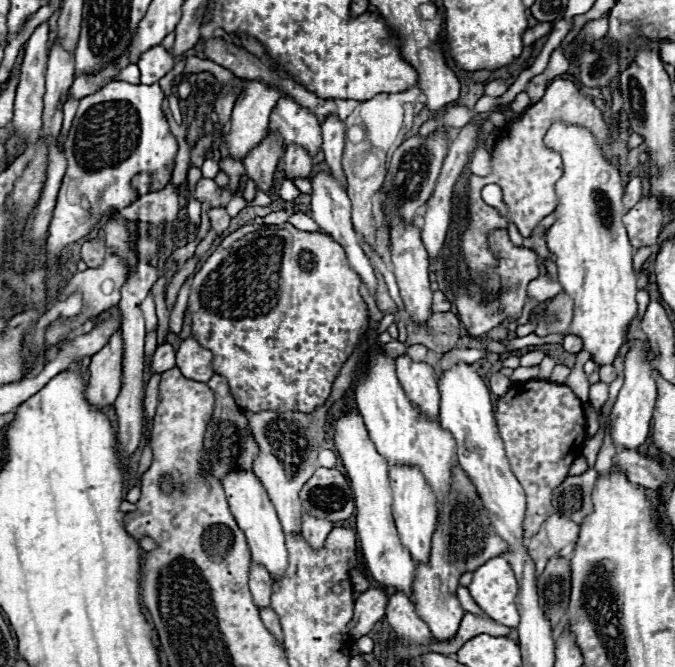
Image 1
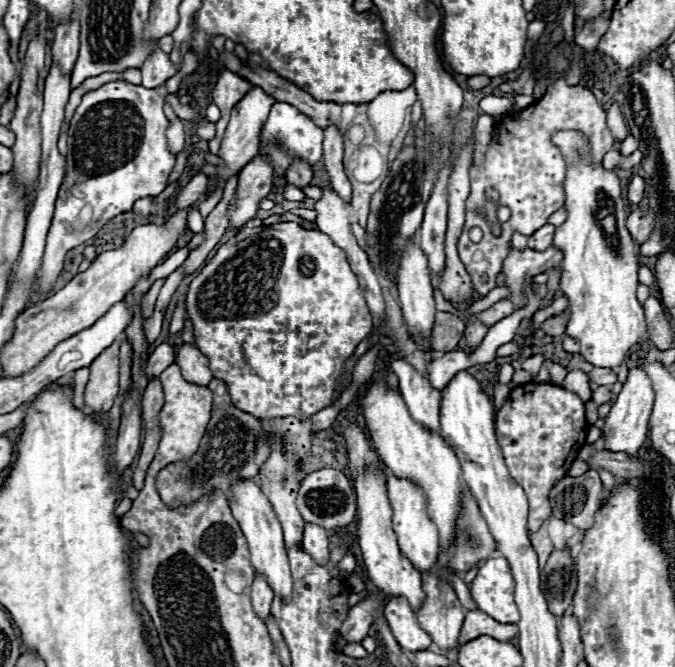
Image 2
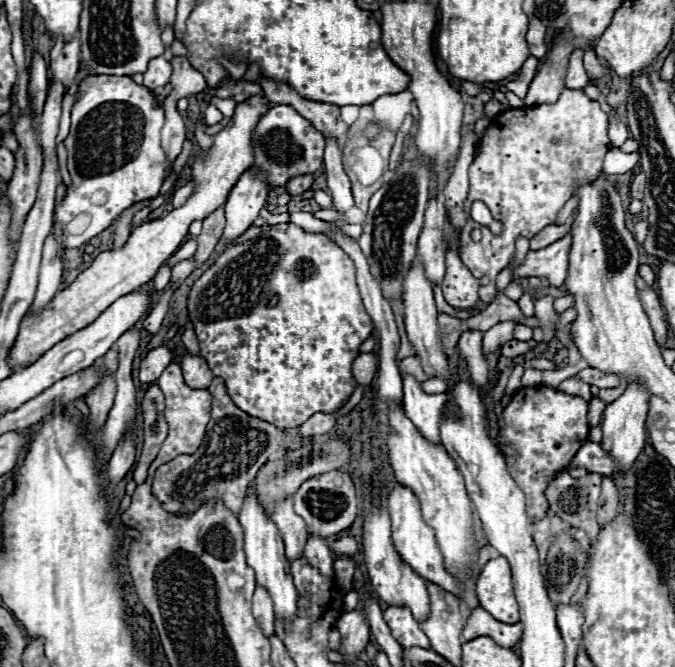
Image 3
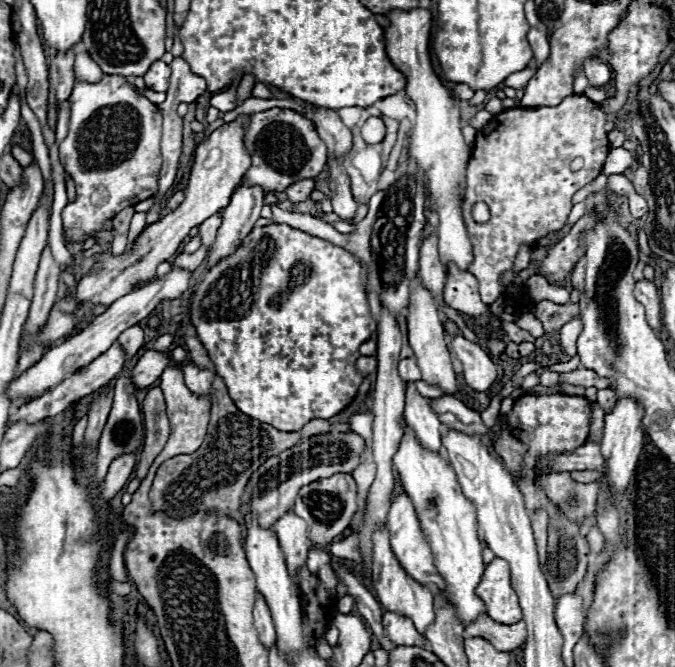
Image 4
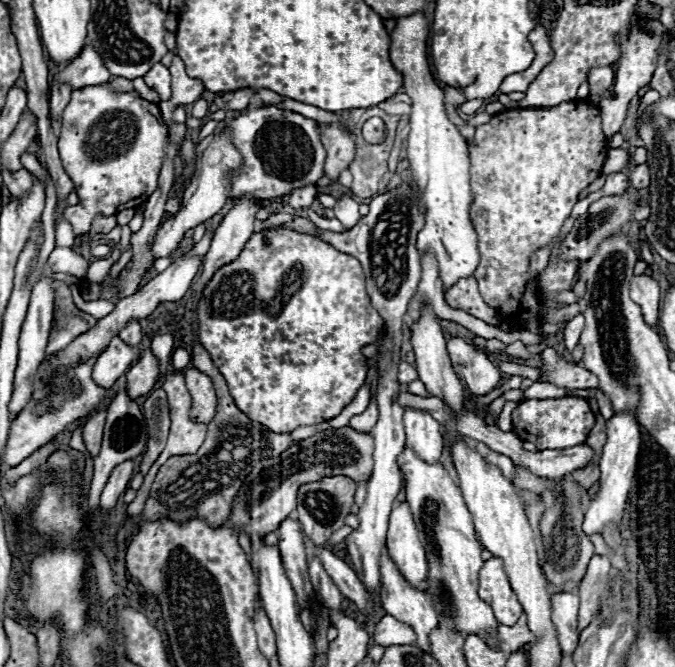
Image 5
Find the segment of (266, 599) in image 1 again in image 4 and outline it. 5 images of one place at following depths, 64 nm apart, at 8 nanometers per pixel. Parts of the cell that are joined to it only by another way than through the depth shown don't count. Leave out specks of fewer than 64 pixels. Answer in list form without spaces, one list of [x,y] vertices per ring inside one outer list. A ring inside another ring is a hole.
[[[262,594],[256,596],[256,604],[254,604],[254,626],[258,630],[260,642],[270,648],[276,642],[276,630],[274,630],[274,622],[272,622],[272,614],[270,608],[264,600]]]

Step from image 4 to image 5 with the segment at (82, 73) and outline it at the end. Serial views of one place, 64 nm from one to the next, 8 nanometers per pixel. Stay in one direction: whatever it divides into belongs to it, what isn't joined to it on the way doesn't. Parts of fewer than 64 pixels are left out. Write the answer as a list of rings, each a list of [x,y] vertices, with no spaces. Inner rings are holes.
[[[86,46],[62,72],[60,72],[60,82],[70,84],[74,90],[82,86],[96,86],[104,84],[110,80],[110,72],[102,64],[102,58],[92,46]]]

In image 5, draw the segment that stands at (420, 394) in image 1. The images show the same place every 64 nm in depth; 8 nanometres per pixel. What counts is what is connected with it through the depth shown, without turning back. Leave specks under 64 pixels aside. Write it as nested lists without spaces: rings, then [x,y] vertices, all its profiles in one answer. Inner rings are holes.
[[[406,408],[404,426],[406,426],[406,444],[422,460],[438,462],[442,454],[442,446],[444,446],[440,424],[428,412]]]

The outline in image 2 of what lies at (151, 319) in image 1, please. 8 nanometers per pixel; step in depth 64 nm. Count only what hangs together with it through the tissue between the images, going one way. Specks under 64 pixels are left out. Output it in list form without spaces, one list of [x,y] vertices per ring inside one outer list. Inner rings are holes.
[[[156,280],[154,286],[152,286],[152,288],[146,292],[146,296],[142,298],[142,314],[144,314],[144,318],[150,318],[152,312],[154,312],[154,304],[156,304],[158,292],[160,292],[160,288],[162,288],[162,282],[164,282],[164,280]]]

